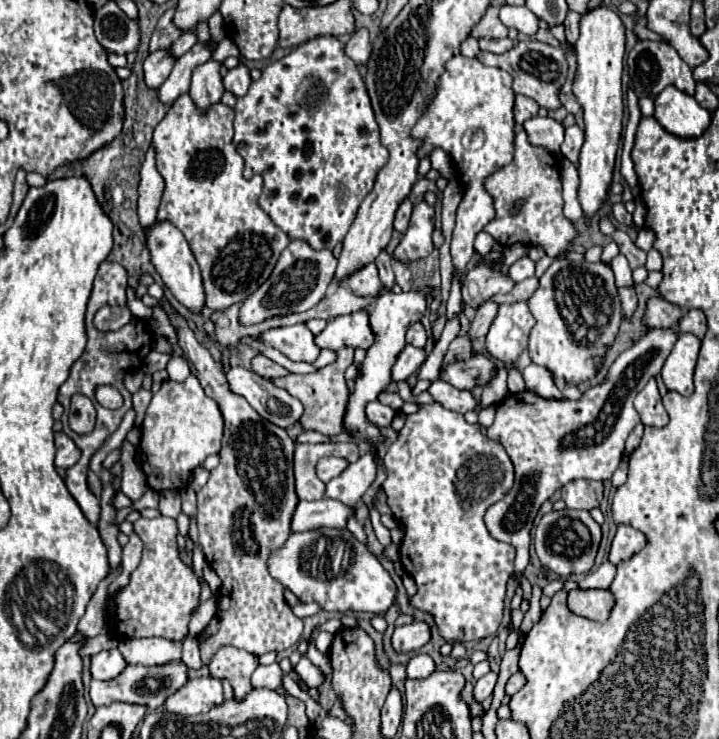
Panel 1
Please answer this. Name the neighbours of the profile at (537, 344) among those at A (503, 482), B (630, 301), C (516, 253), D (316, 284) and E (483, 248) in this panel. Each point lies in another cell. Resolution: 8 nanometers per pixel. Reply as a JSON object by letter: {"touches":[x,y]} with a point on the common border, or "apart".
{"A":"apart","B":{"touches":[620,303]},"C":"apart","D":"apart","E":"apart"}

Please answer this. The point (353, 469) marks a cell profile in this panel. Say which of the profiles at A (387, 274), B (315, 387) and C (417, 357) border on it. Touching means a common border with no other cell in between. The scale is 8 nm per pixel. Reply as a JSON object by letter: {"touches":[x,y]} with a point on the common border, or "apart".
{"A":"apart","B":"apart","C":"apart"}

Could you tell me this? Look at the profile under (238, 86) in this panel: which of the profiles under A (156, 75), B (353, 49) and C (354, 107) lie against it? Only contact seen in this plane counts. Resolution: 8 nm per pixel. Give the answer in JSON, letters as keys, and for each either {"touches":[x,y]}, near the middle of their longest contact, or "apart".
{"A":"apart","B":"apart","C":{"touches":[247,90]}}

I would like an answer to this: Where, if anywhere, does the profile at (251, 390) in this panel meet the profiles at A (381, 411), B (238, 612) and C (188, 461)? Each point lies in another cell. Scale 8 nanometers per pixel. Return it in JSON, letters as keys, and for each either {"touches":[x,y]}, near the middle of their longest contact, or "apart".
{"A":"apart","B":{"touches":[251,405]},"C":"apart"}

